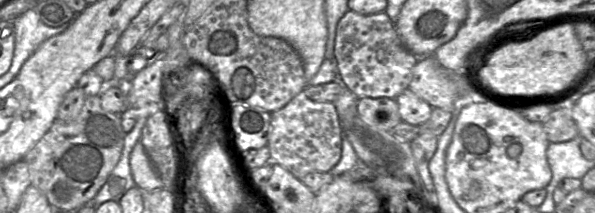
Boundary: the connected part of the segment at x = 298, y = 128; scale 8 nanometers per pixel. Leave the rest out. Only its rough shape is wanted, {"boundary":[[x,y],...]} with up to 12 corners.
{"boundary":[[301,91],[271,113],[267,164],[298,179],[342,152],[334,104]]}

